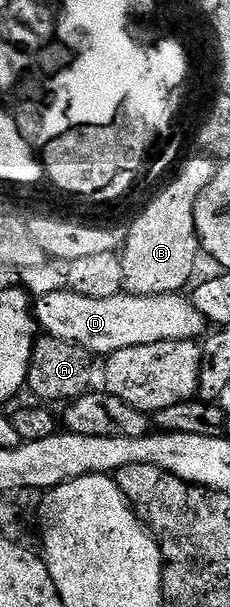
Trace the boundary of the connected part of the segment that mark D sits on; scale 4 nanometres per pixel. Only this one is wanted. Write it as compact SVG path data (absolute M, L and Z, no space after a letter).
M63 290L41 297L33 305L33 310L38 317L39 329L45 335L79 344L87 352L99 352L99 357L105 358L128 346L148 346L165 340L197 341L207 331L208 322L196 310L193 299L186 297L185 300L184 297L182 294L123 294L112 298L84 298L84 294Z

